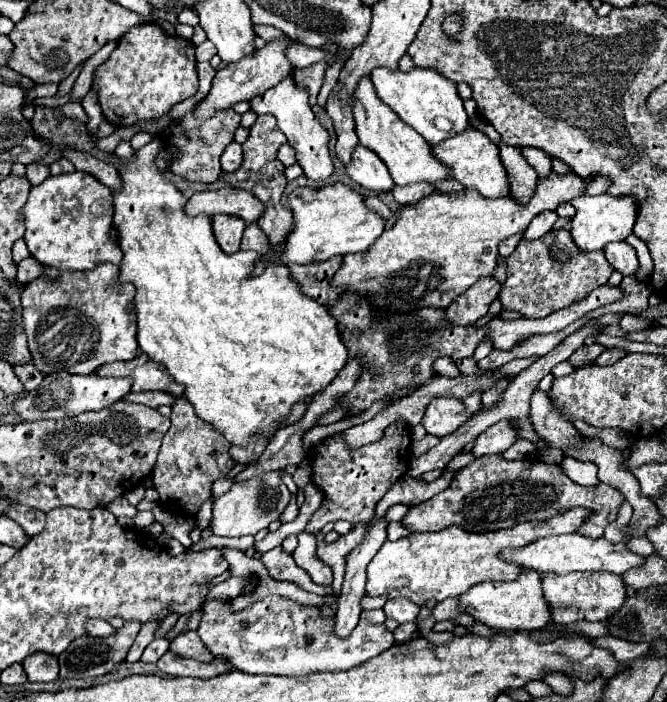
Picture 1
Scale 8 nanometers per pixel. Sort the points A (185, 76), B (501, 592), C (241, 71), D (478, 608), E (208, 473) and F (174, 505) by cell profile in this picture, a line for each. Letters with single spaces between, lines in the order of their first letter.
A
B D
C
E F

